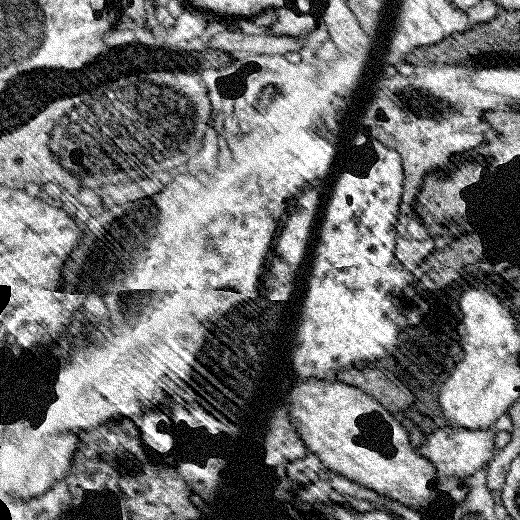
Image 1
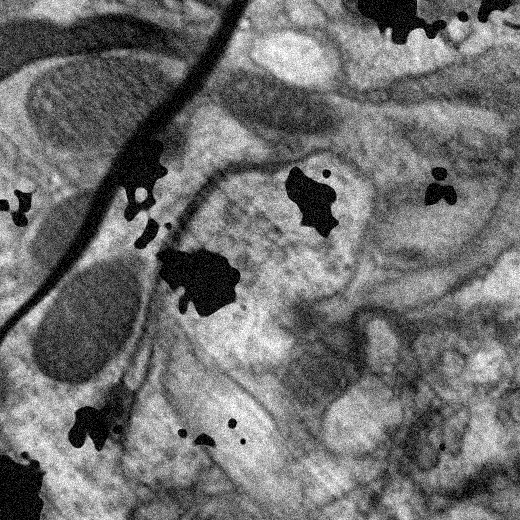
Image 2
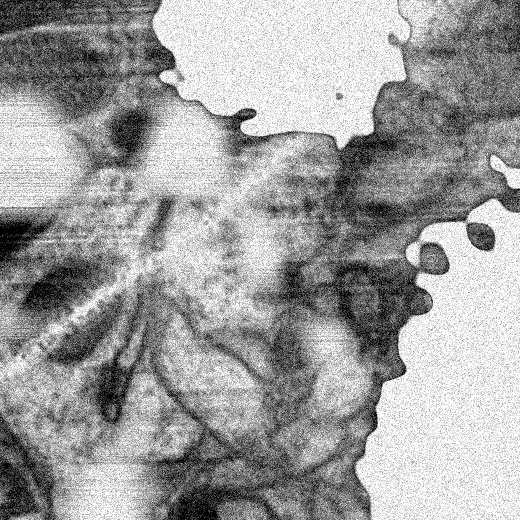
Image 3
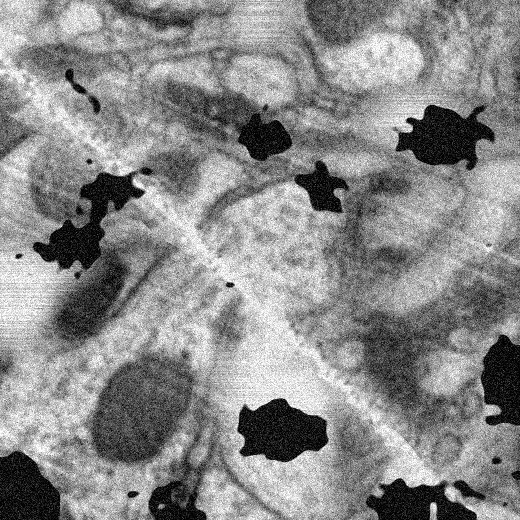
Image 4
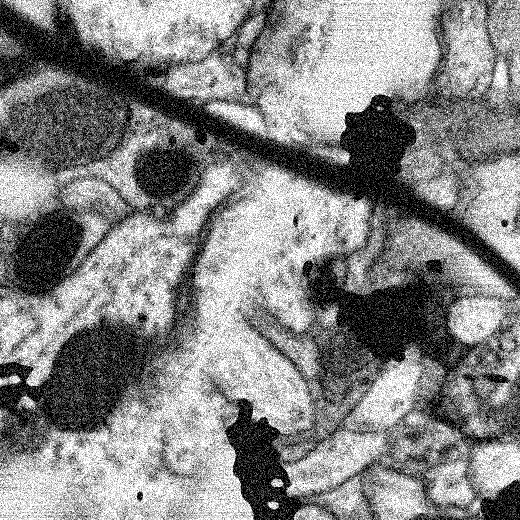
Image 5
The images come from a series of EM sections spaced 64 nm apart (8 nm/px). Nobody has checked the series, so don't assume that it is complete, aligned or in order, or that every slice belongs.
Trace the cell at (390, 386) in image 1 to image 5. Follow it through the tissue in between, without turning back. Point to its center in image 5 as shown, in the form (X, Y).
(300, 350)

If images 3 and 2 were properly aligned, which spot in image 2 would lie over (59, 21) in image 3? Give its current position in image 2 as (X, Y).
(132, 49)

